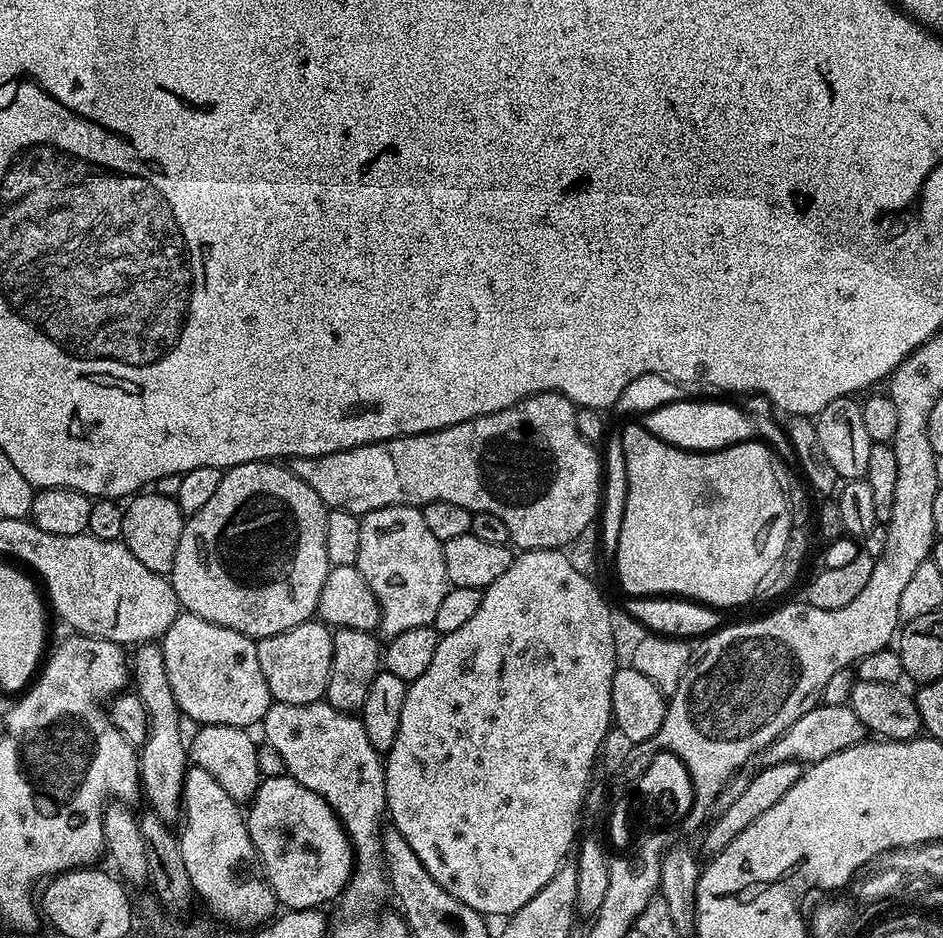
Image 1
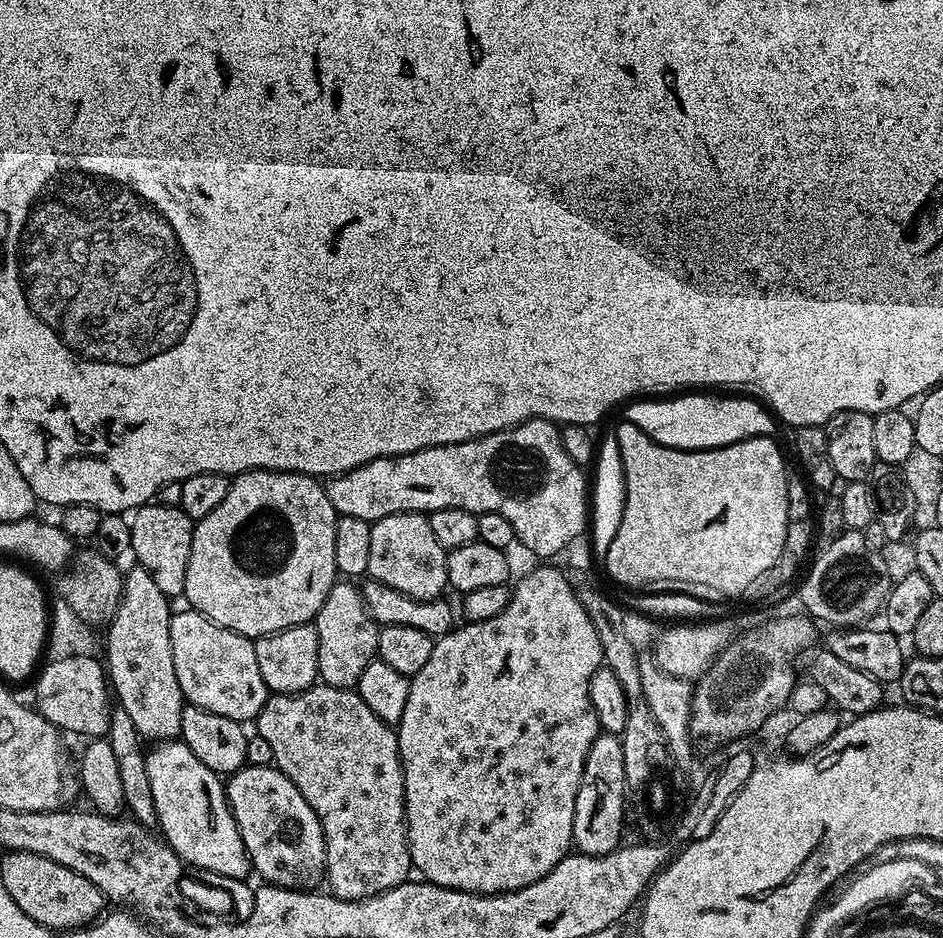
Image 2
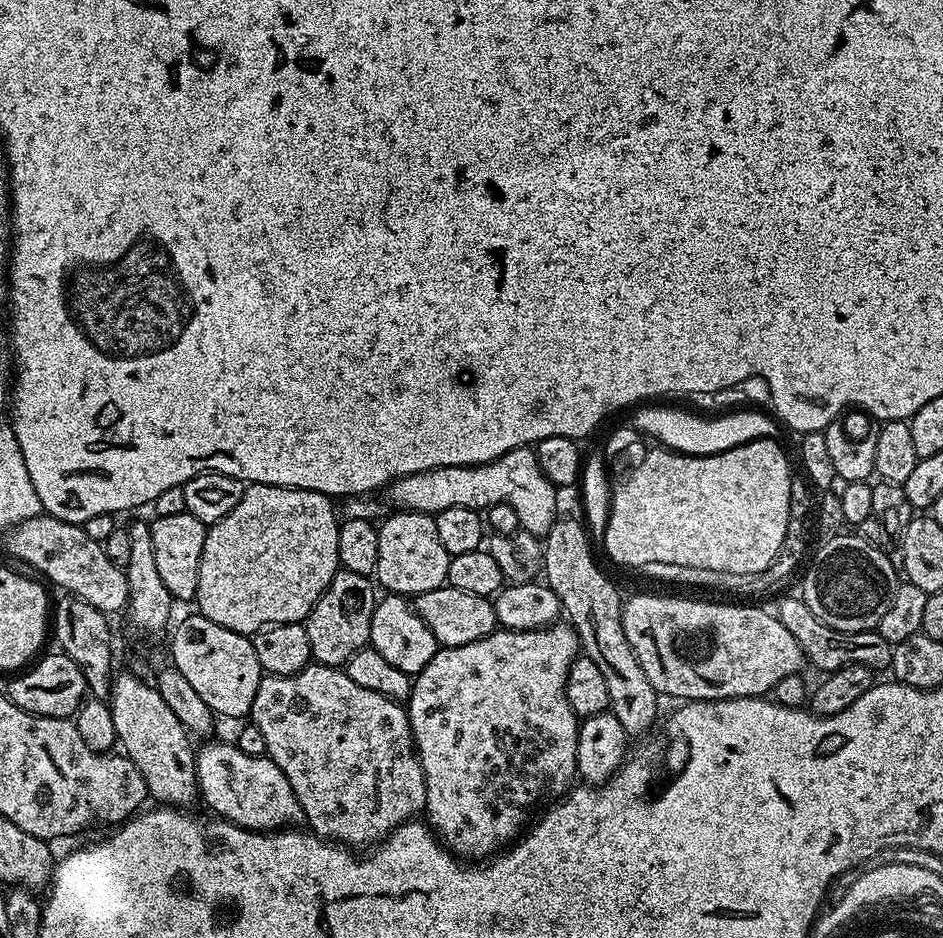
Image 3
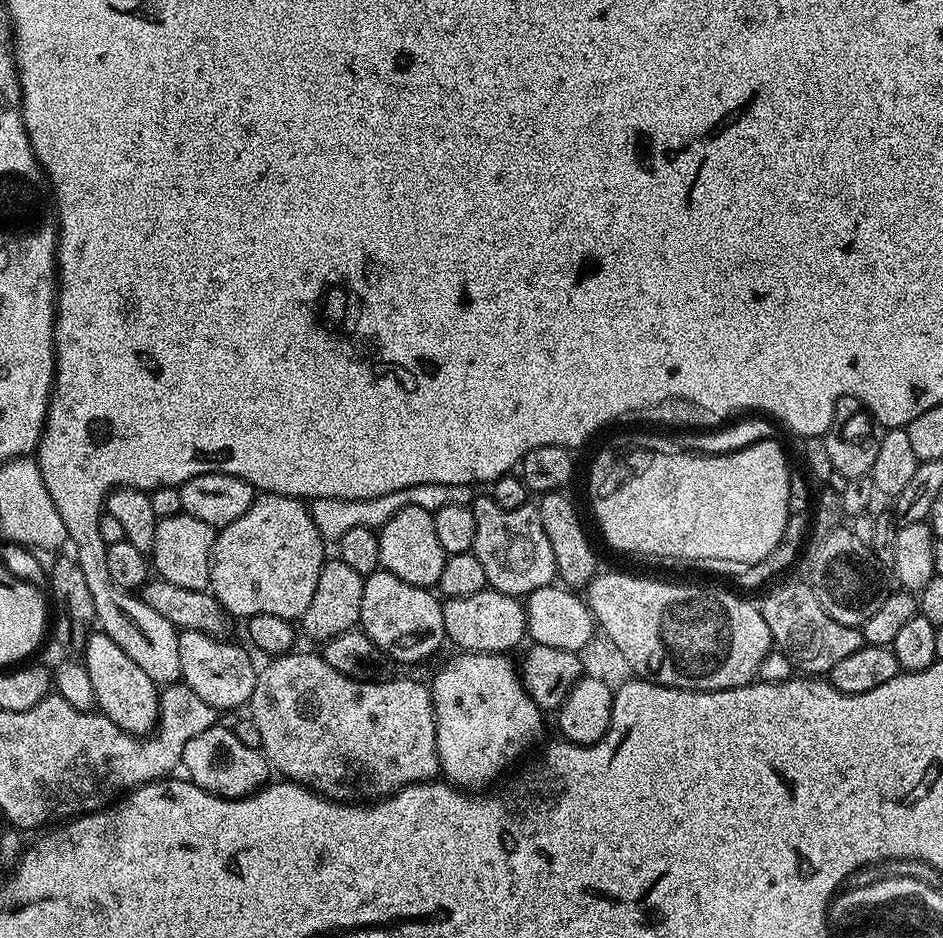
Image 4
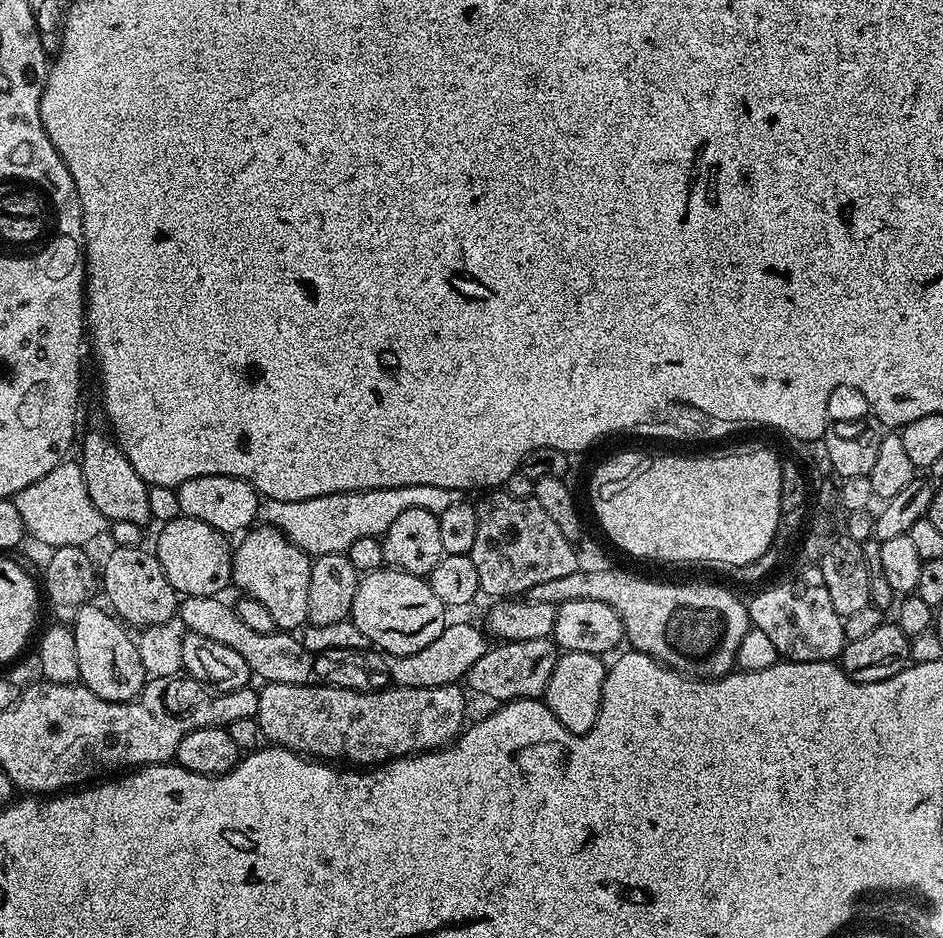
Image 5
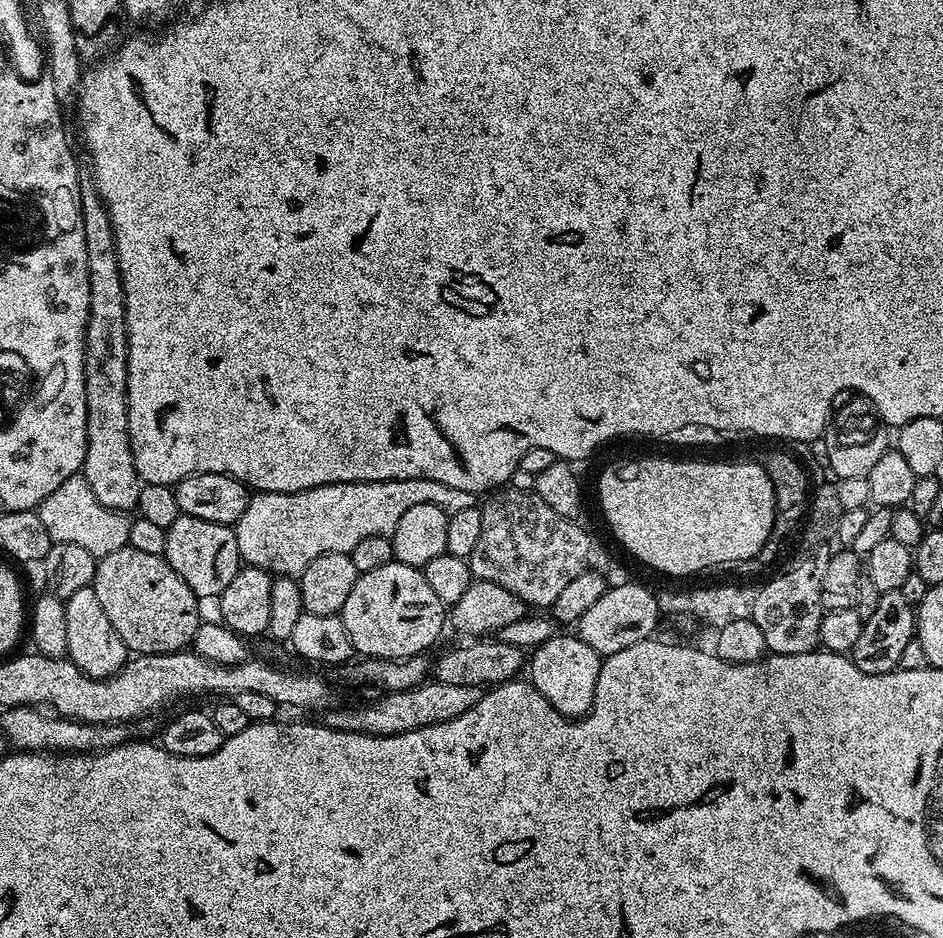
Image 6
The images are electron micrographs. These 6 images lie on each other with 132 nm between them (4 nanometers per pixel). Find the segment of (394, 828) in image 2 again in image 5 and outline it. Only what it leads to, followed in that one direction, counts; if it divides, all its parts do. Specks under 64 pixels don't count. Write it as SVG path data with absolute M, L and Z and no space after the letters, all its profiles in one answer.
M278 682L277 684L264 684L259 689L260 697L258 698L258 710L254 719L258 722L258 726L262 730L265 741L269 745L277 748L289 748L291 752L298 752L301 756L309 758L319 758L324 762L344 762L340 760L349 760L352 766L379 766L388 763L390 760L396 759L397 756L415 756L418 752L435 752L436 749L445 747L452 743L457 736L460 735L465 727L464 711L467 710L468 704L464 701L465 689L459 683L448 684L442 686L429 686L423 688L399 688L395 686L387 686L381 692L371 692L365 690L346 690L345 688L335 688L329 684L318 684L309 682L307 684L287 684L286 682Z

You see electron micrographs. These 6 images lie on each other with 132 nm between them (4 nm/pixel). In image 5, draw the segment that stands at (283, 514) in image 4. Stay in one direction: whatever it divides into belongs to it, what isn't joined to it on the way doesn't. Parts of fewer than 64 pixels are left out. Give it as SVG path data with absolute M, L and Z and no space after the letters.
M253 527L243 537L245 540L235 545L232 553L232 584L240 587L244 596L262 602L262 606L270 610L270 618L274 618L277 629L303 629L308 624L306 598L310 595L313 557L294 546L294 542L280 529L260 527Z

